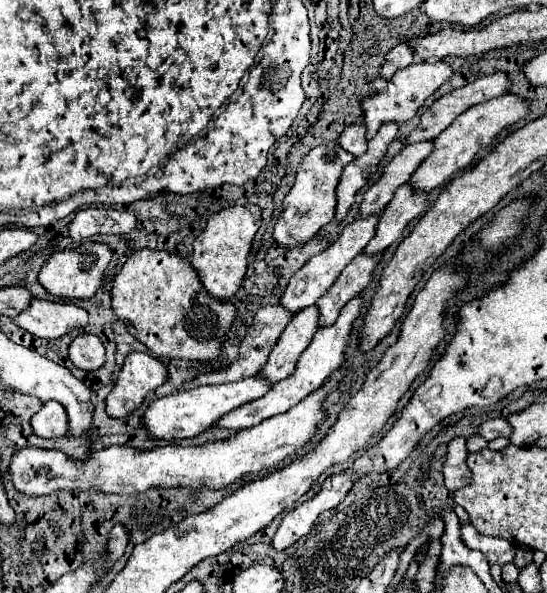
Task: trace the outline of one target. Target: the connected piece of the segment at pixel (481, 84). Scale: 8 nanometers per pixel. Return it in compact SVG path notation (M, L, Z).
M486 75L480 77L460 89L454 89L432 103L432 107L422 115L420 125L408 135L406 145L418 141L432 141L440 131L444 131L460 113L474 107L476 103L484 103L486 99L494 99L506 93L508 87L506 75Z

